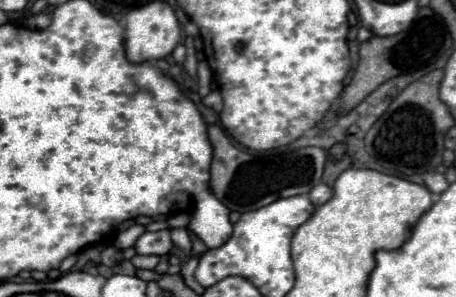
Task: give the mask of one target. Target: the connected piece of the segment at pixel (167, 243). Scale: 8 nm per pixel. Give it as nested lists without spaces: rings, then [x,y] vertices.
[[[146,231],[134,243],[138,255],[166,255],[172,249],[170,231]]]

